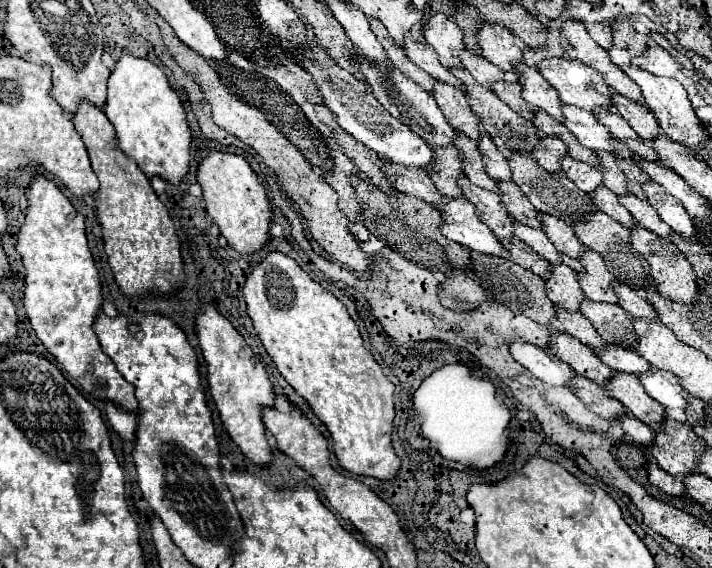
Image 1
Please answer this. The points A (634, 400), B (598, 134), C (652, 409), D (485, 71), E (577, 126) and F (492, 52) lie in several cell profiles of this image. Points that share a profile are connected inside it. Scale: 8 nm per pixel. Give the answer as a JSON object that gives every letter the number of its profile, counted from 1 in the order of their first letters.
{"A":1,"B":2,"C":1,"D":3,"E":2,"F":4}

